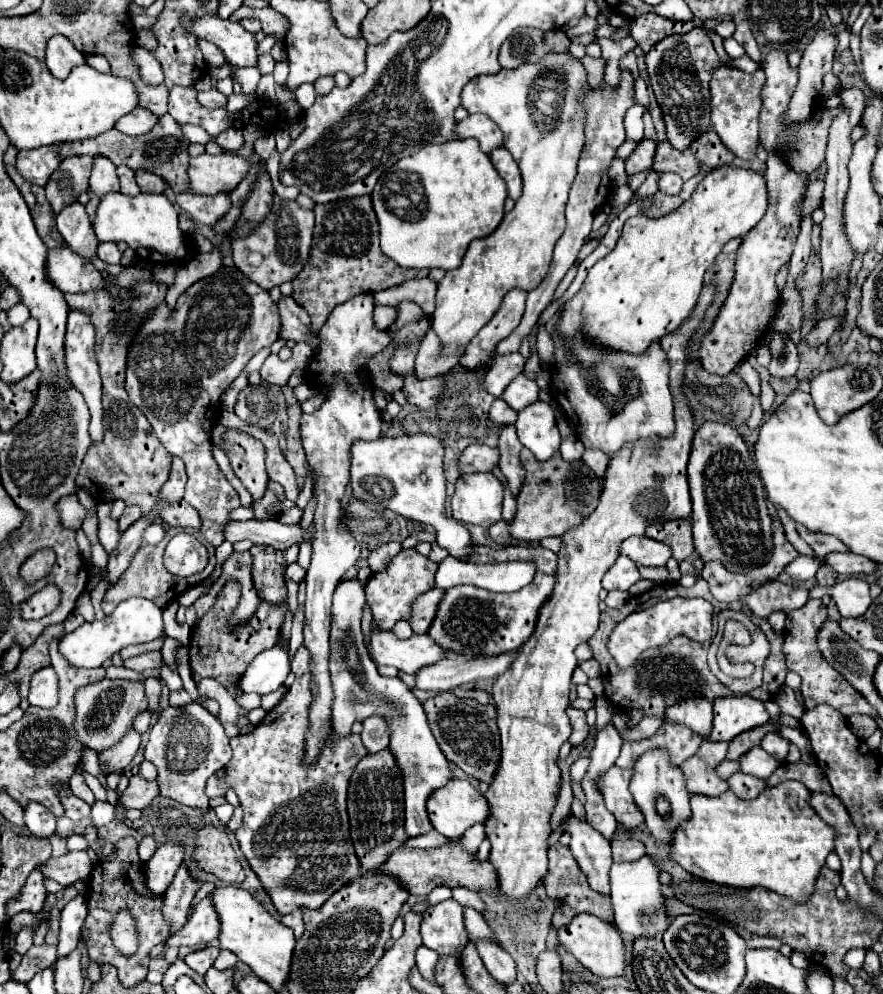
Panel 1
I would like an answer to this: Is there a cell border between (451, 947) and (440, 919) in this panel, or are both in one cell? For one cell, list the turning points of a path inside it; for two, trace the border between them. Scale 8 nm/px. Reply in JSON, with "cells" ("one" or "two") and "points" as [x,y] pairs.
{"cells":"one","points":[[448,933]]}

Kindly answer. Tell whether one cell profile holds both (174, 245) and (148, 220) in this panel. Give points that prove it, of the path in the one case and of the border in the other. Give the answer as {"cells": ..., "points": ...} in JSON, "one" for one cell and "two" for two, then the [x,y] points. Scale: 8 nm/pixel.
{"cells":"one","points":[[160,236]]}

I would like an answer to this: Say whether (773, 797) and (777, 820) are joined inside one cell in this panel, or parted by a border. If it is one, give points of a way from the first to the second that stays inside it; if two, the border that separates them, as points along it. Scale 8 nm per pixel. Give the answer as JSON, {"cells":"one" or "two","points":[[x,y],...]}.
{"cells":"one","points":[[782,809],[777,818]]}

